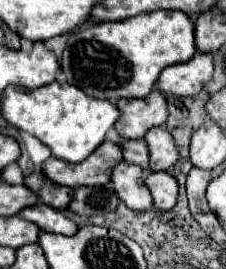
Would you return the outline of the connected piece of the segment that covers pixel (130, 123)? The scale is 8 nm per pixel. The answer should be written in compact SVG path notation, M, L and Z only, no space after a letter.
M153 89L145 99L121 99L119 123L115 129L123 139L141 139L151 127L165 125L167 101L165 95Z

